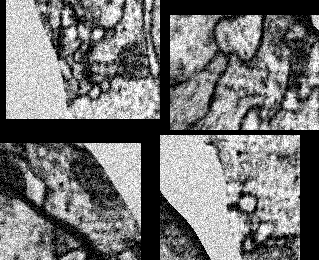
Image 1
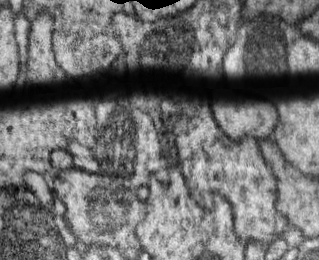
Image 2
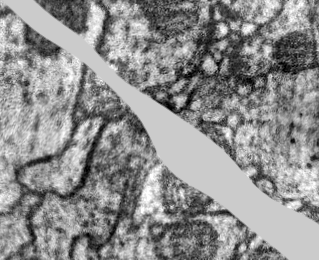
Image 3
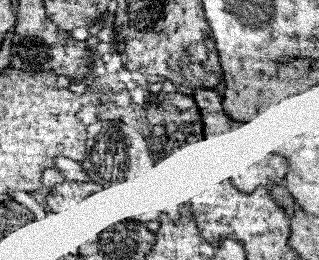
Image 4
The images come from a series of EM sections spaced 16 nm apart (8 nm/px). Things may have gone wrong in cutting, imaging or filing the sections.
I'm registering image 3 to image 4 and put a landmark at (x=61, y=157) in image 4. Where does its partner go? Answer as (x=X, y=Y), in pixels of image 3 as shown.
(x=256, y=164)

